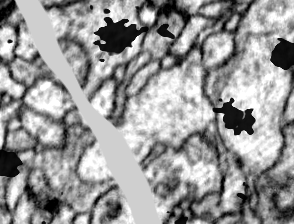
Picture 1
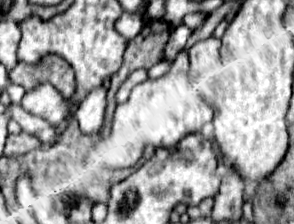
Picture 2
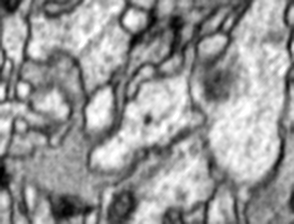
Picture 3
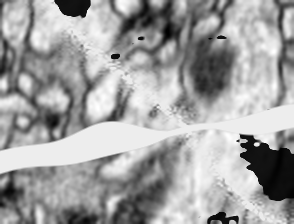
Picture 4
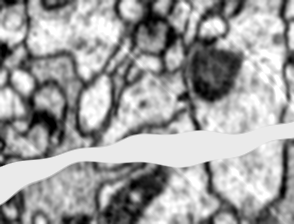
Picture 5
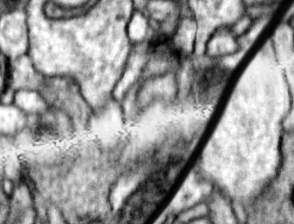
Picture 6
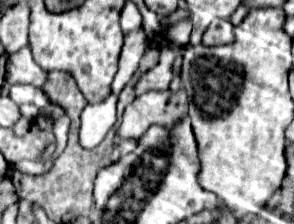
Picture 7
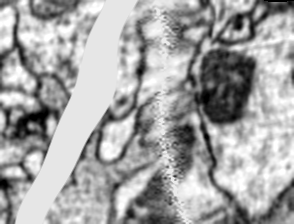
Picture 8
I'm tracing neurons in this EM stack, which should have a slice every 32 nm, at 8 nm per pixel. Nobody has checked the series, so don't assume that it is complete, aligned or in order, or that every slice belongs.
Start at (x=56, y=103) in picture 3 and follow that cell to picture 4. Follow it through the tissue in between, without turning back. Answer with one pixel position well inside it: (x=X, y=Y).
(x=57, y=101)

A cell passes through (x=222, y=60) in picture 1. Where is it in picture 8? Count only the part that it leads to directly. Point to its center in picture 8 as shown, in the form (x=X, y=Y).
(x=239, y=30)

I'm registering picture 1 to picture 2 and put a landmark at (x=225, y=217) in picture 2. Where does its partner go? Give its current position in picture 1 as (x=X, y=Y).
(x=229, y=214)

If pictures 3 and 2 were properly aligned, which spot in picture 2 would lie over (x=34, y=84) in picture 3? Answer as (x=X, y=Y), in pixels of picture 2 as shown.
(x=27, y=88)

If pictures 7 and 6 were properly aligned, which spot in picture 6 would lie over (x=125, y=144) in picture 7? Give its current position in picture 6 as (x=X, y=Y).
(x=142, y=149)

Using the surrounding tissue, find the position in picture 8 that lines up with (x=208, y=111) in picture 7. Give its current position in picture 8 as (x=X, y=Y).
(x=218, y=106)

